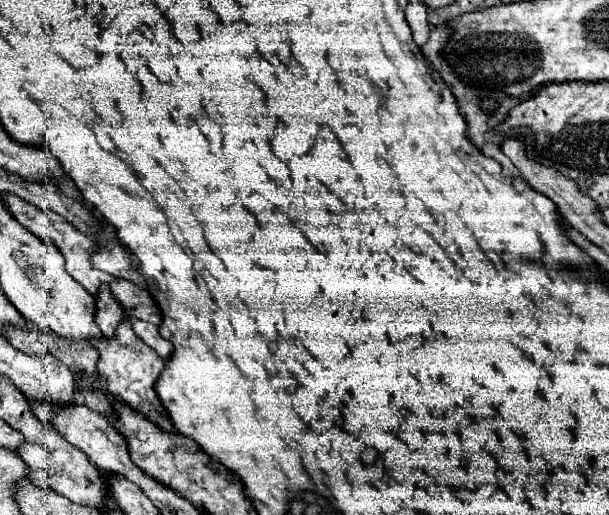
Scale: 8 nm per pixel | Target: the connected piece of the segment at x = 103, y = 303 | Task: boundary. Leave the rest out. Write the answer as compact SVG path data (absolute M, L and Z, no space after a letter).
M105 283L99 289L97 295L97 313L95 313L95 323L99 325L99 329L103 331L105 337L113 337L117 327L121 325L121 321L127 321L125 309L117 303L117 299L113 299L113 293L109 289L109 285Z

